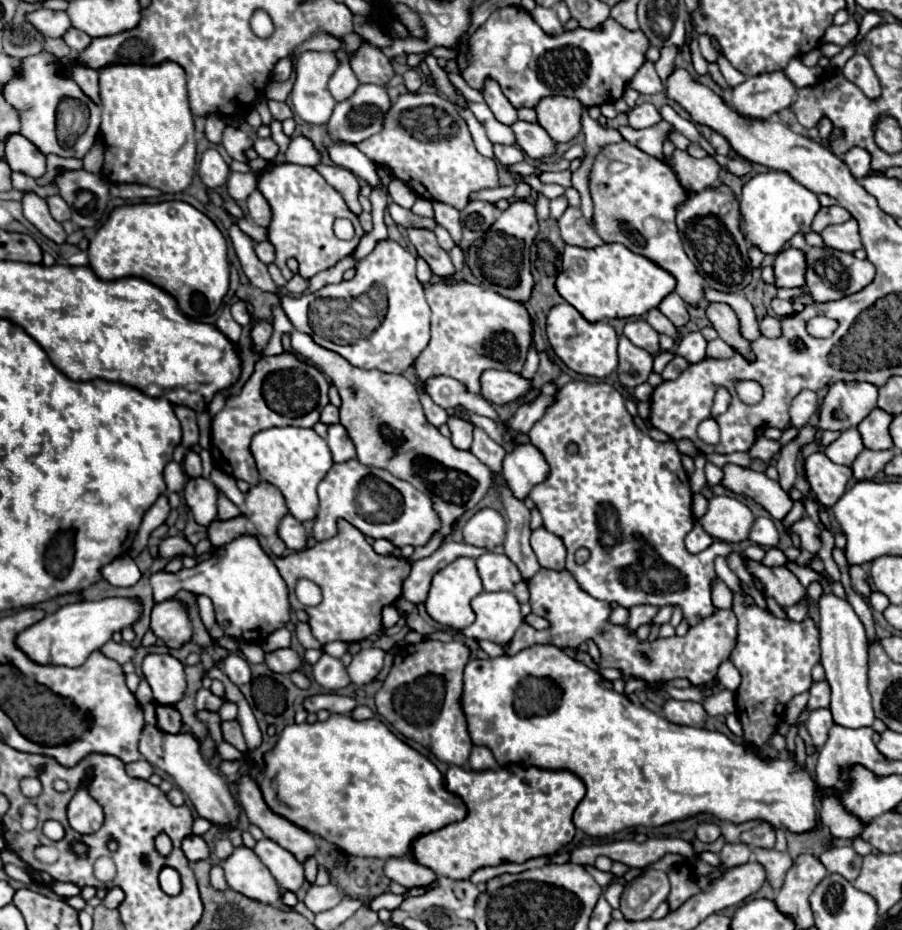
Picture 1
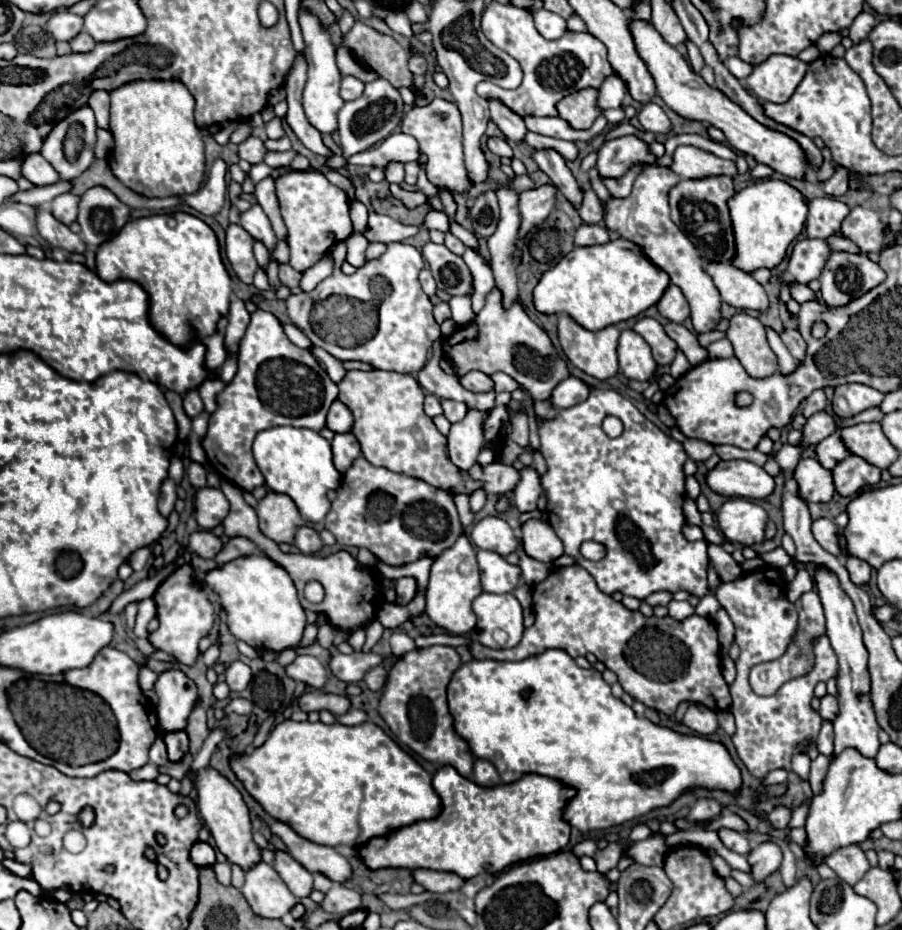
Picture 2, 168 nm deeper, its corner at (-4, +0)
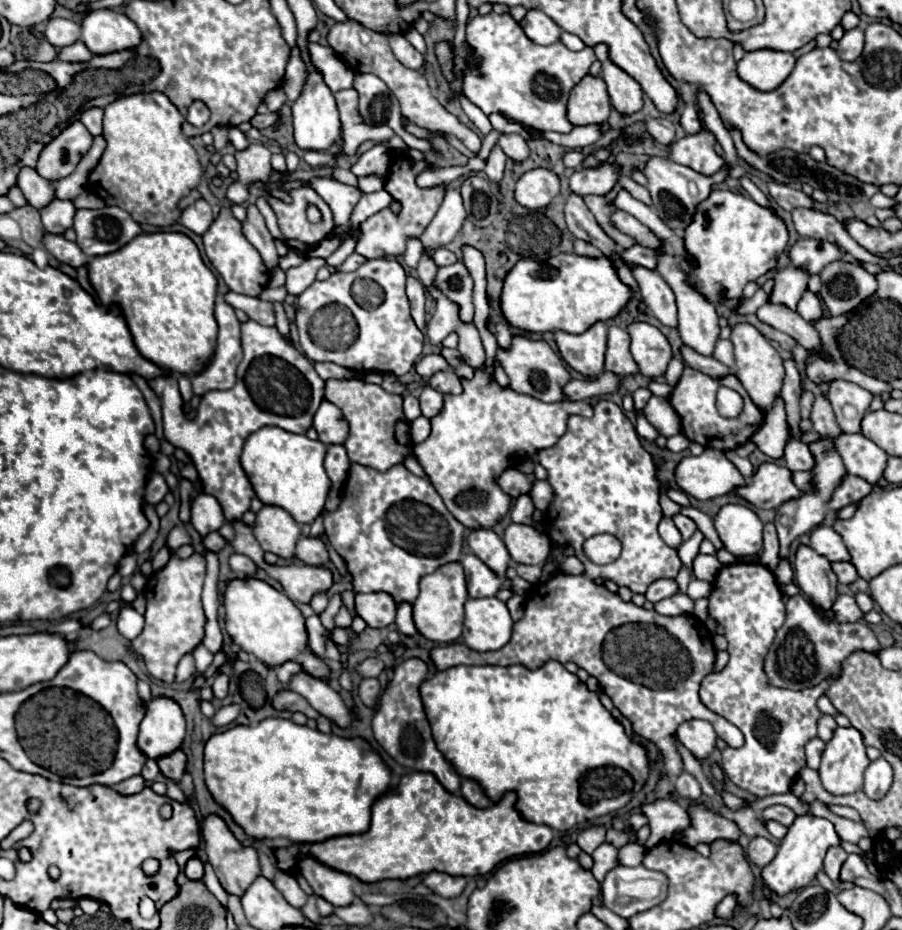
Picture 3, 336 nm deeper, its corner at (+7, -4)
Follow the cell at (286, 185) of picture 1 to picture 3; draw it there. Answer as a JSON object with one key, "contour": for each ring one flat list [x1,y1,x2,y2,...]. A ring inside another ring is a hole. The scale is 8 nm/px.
{"contour":[[295,190,297,194,291,196,291,202,283,202,271,194,265,194,269,206,273,208,277,222,279,222,279,230,283,234,285,240,299,240,299,242,319,242,327,236,327,232,333,228,333,214,331,208,325,204,325,200,313,190],[307,204,315,204,321,214,323,214,323,222,321,224,311,224,305,216,305,206]]}

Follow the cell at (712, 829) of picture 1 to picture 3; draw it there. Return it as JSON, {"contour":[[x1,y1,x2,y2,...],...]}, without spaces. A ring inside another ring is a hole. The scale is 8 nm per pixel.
{"contour":[[683,772,683,774,675,780,675,792,677,792,677,796,681,796,683,800,687,800,687,802,691,802,691,804,701,798,701,788,699,788,697,780,695,780,691,774,687,774,687,772]]}

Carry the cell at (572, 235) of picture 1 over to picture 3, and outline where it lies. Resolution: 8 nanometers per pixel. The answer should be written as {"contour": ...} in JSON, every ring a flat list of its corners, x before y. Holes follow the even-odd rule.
{"contour":[[575,240,575,242,573,242,573,252,579,254,579,256,593,256,593,258,601,254,599,248,595,248,593,244,589,244,589,242,585,242,585,240]]}

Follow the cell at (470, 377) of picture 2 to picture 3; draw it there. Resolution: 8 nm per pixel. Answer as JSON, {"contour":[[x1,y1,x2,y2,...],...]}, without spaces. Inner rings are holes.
{"contour":[[445,370,445,372,437,372,429,378,429,384,443,392,443,394,461,394,463,392,463,386,461,386,461,380,457,378,457,374,453,370]]}

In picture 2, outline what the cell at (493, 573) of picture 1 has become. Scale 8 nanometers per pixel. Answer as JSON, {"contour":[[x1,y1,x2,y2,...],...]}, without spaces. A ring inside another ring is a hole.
{"contour":[[478,550,478,566,480,566,484,592,506,594,518,586,520,568,508,564,500,554]]}

